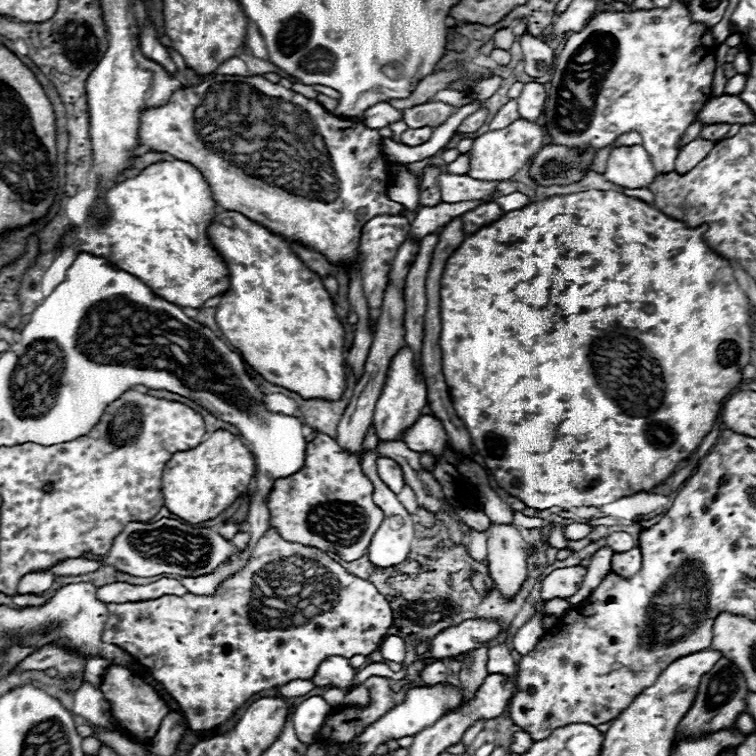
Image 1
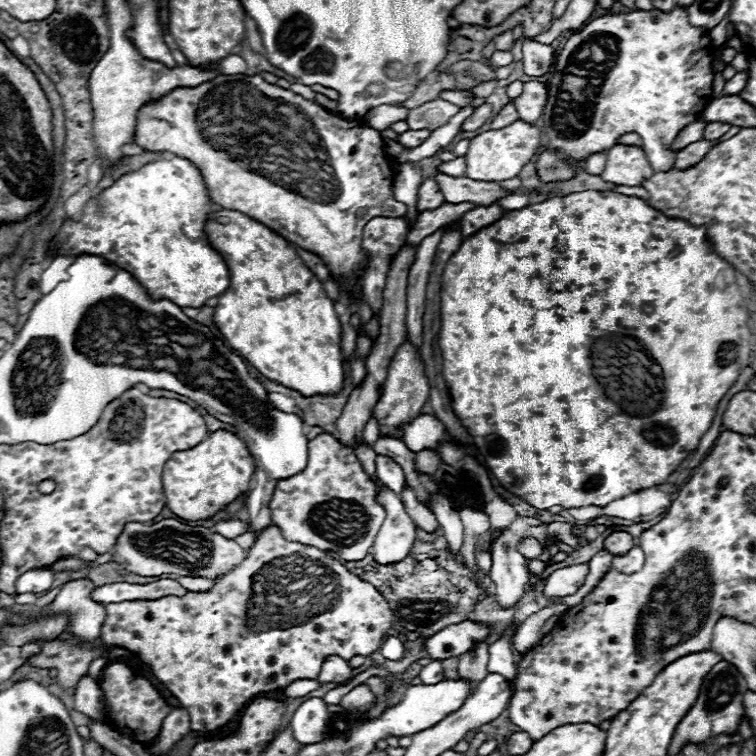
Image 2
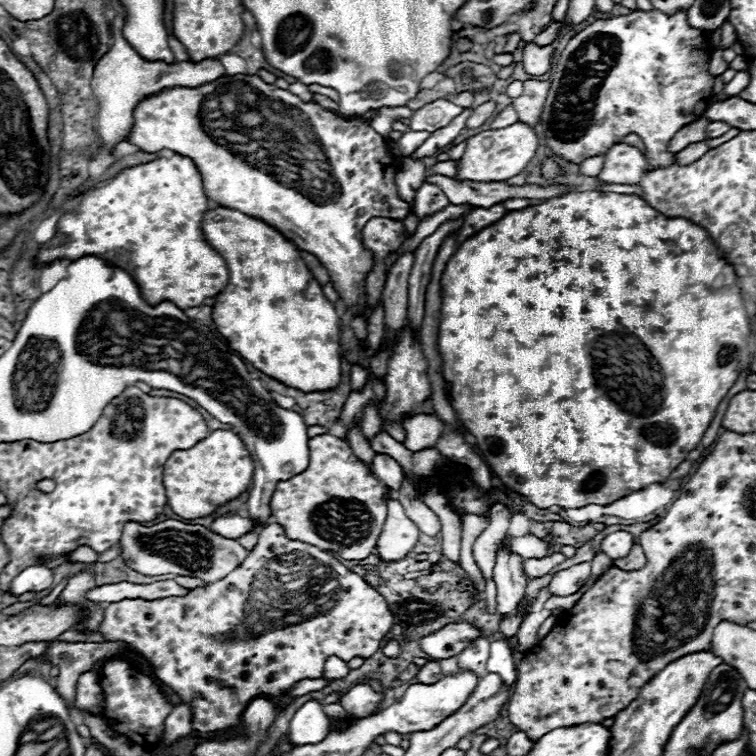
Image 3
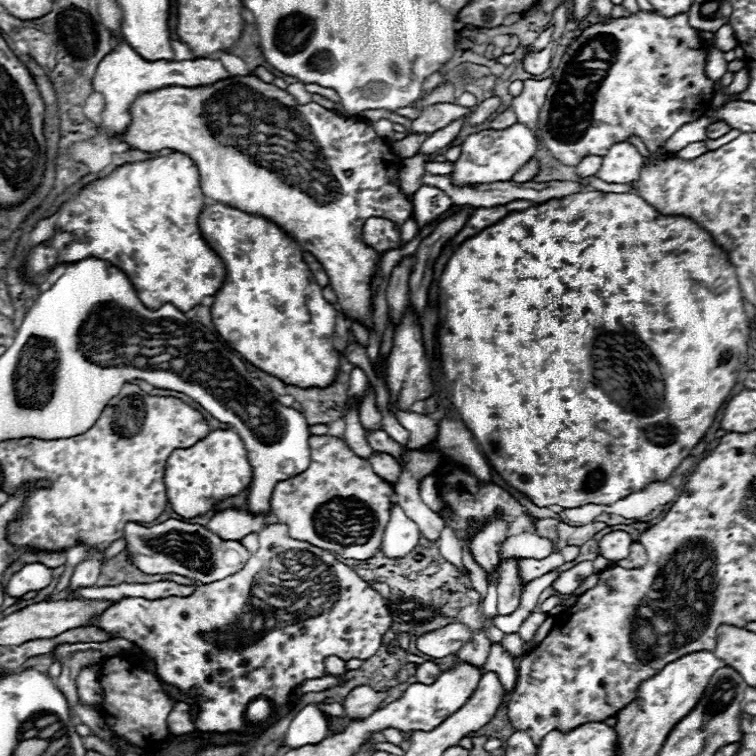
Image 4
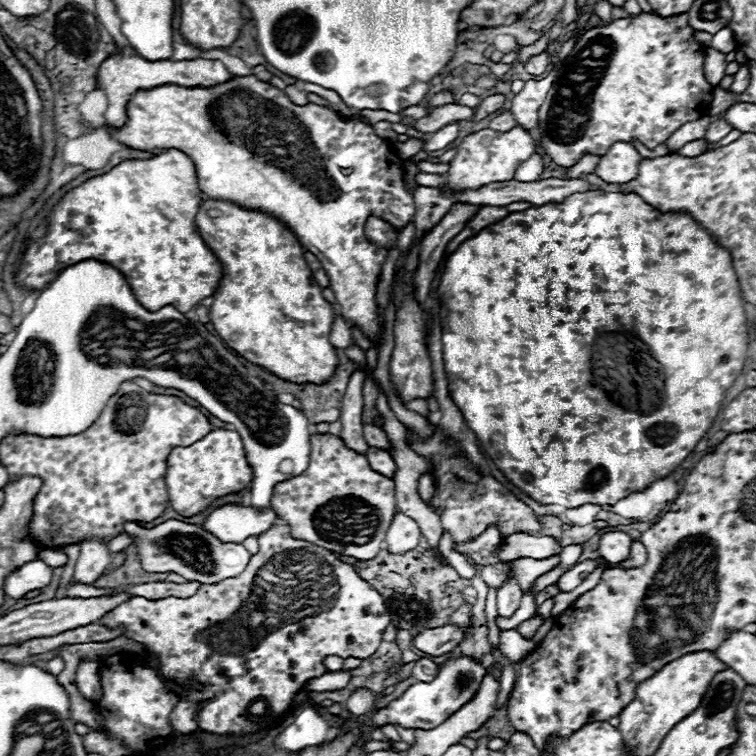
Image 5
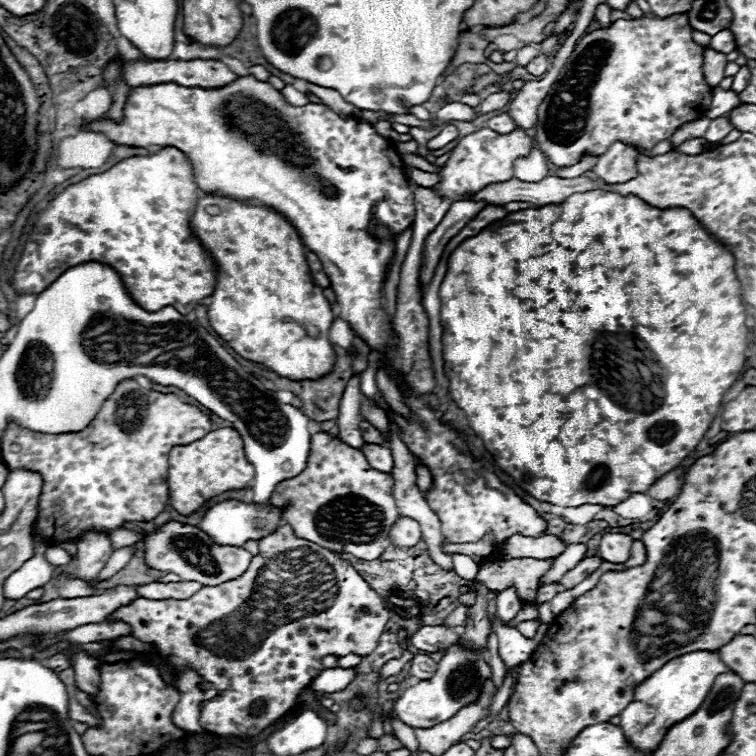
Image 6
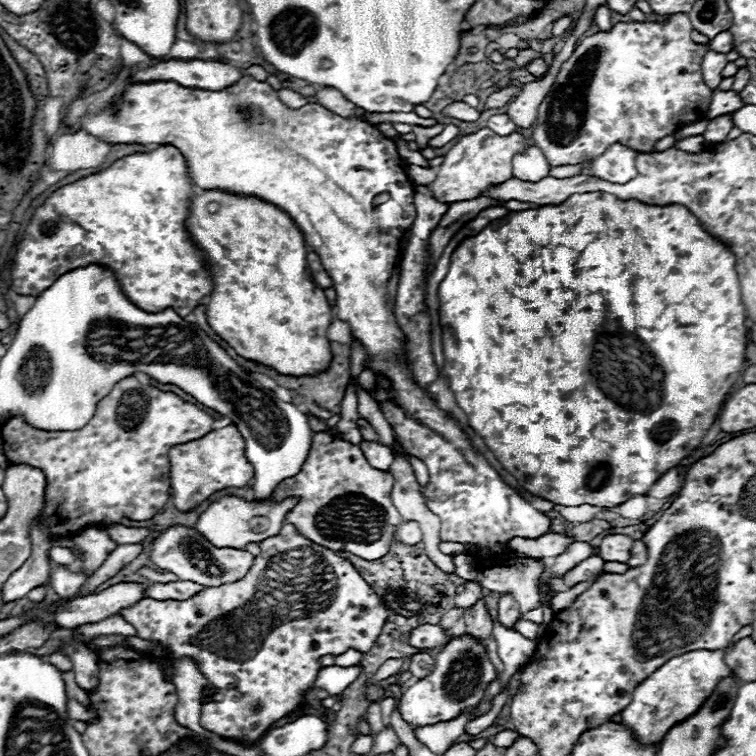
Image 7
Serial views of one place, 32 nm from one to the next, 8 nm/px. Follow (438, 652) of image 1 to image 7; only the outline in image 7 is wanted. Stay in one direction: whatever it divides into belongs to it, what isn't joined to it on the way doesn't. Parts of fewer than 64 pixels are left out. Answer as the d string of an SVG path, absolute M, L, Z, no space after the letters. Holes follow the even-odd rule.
M424 624L424 626L418 626L416 630L408 632L406 644L414 646L414 648L420 648L420 650L426 650L426 648L440 648L450 638L452 636L448 632L444 632L442 628L432 626L432 624Z

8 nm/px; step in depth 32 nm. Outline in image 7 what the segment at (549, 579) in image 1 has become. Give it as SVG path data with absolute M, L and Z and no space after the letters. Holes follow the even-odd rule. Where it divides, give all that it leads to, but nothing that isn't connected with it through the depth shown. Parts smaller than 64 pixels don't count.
M592 556L592 558L582 560L582 562L580 562L578 566L574 566L572 570L568 570L562 580L572 588L572 586L576 586L578 582L592 580L594 576L602 576L602 570L604 570L604 560L602 560L600 556Z

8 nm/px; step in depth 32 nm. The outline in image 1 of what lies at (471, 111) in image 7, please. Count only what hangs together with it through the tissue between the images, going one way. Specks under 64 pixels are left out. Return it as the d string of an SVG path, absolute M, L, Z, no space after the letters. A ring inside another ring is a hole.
M426 102L414 108L404 110L404 122L410 128L420 128L420 126L440 126L440 122L446 122L458 108L446 102Z

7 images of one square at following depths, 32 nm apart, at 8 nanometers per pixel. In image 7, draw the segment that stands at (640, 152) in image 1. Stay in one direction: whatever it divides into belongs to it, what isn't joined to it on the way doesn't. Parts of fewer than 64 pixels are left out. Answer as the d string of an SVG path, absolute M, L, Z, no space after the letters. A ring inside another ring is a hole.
M612 144L604 154L600 154L590 164L590 172L596 178L604 178L606 182L628 182L636 176L634 158L636 158L634 150L622 144Z

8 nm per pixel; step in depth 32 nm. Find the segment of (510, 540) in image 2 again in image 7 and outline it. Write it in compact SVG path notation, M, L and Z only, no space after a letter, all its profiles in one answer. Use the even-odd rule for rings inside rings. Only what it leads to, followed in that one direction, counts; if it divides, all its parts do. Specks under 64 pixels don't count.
M502 594L500 602L498 602L498 616L496 616L496 620L504 628L514 628L518 616L520 616L520 610L518 610L518 604L514 602L514 598L510 594Z

